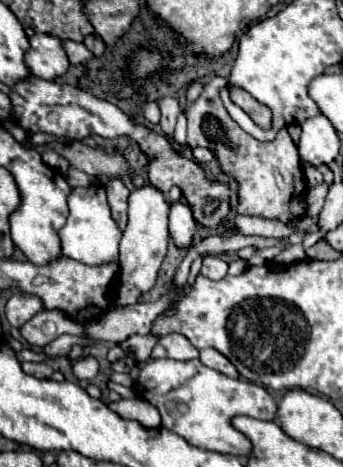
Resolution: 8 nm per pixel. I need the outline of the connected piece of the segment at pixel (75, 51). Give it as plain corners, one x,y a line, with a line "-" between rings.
64,41
64,49
68,53
68,59
72,65
80,65
90,61
94,55
88,51
88,47
84,43
76,43
76,41

